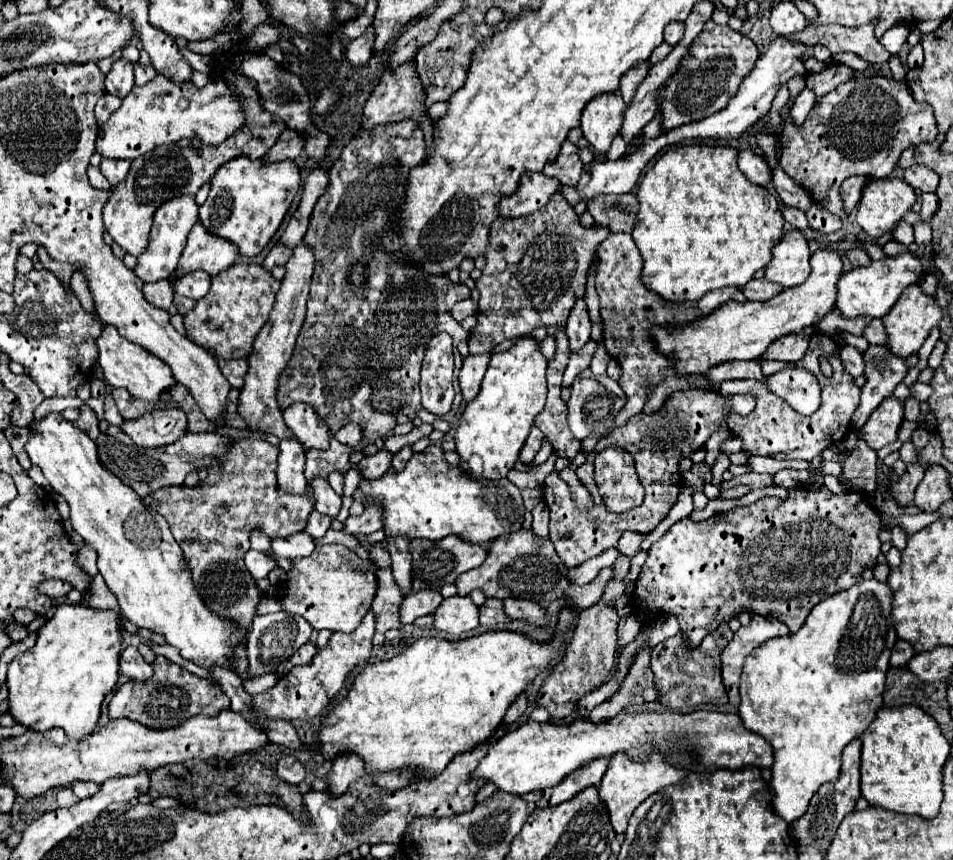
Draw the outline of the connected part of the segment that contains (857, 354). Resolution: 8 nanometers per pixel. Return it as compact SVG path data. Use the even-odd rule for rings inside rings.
M842 346L840 348L840 360L846 368L846 372L854 378L858 378L864 372L864 356L858 348L854 346Z

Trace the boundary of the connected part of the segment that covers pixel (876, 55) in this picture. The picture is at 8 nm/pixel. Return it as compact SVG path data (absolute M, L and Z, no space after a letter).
M868 23L860 28L846 28L846 26L806 26L796 36L788 36L792 40L800 40L808 46L822 44L832 54L838 52L852 52L860 58L866 58L870 64L882 64L890 58L886 48L874 38L874 25Z

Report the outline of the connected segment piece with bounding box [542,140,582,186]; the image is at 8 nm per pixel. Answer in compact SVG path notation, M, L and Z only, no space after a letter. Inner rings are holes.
M566 140L560 148L558 158L554 162L546 164L542 172L550 178L556 178L562 186L576 186L578 178L580 178L580 172L582 172L578 148Z

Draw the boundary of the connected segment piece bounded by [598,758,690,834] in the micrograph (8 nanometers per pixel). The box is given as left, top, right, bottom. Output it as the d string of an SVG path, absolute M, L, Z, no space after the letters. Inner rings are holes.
M612 758L608 764L608 770L598 786L598 796L608 810L614 832L624 834L626 826L628 826L628 818L650 794L658 792L664 786L672 786L672 784L680 782L686 774L690 774L690 772L674 770L674 766L666 766L666 762L648 762L646 766L634 766L634 762L630 762L630 758Z

